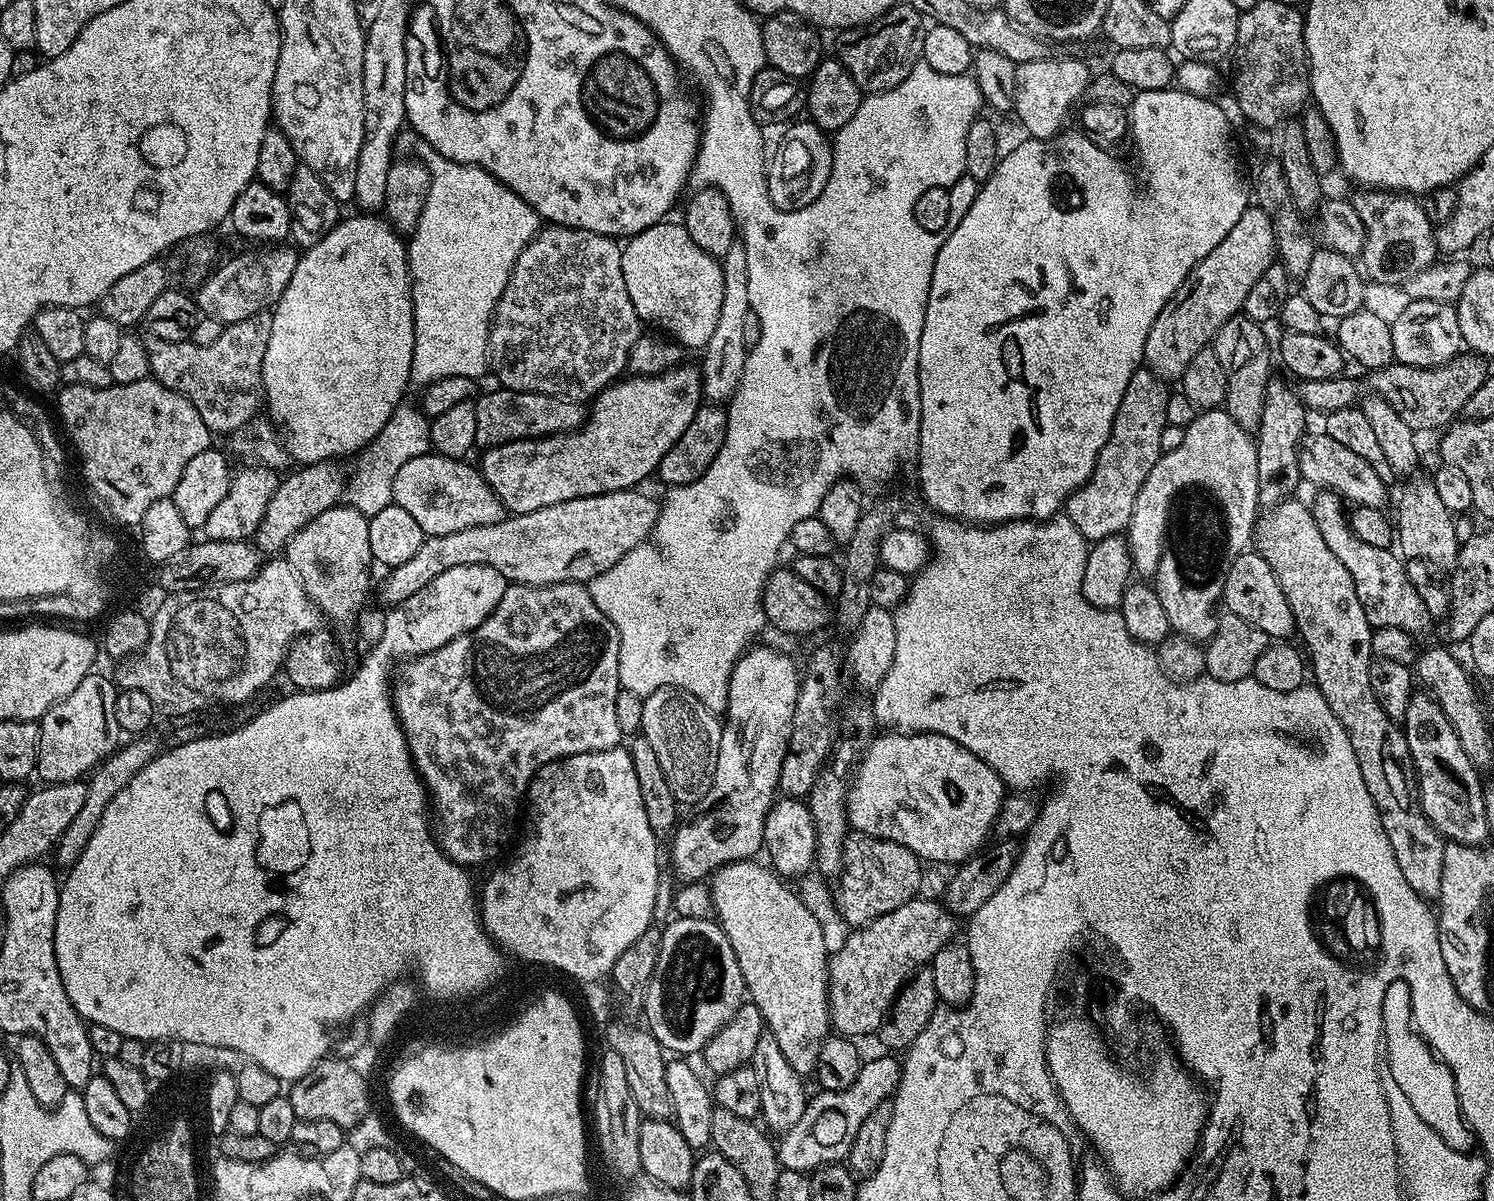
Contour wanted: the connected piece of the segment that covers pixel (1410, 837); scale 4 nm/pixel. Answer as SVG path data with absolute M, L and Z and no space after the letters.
M1289 498L1259 513L1254 533L1255 551L1266 558L1266 562L1270 562L1270 570L1274 570L1278 586L1282 586L1282 594L1286 594L1286 602L1290 602L1290 610L1296 619L1296 632L1304 639L1303 647L1310 661L1314 687L1322 694L1322 698L1326 698L1330 710L1334 710L1334 718L1342 722L1350 738L1350 746L1354 746L1358 770L1362 770L1362 782L1366 782L1366 790L1370 790L1370 798L1374 798L1382 830L1386 830L1386 838L1390 842L1390 850L1394 850L1402 878L1410 882L1410 888L1422 899L1435 901L1442 886L1442 858L1446 841L1426 818L1420 805L1416 768L1412 764L1403 727L1393 722L1386 710L1378 706L1378 698L1374 698L1374 686L1370 686L1370 666L1374 659L1372 623L1362 610L1362 602L1358 602L1358 590L1354 590L1354 578L1350 578L1350 570L1346 570L1346 566L1342 566L1342 562L1338 562L1337 556L1330 551L1330 546L1326 546L1326 538L1322 538L1322 530L1318 530L1318 522L1314 522L1311 507L1296 499Z

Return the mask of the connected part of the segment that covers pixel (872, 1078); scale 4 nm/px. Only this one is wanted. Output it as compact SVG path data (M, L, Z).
M884 1055L888 1056L880 1056L877 1060L865 1059L858 1070L858 1078L854 1078L854 1084L846 1086L846 1090L838 1090L837 1092L820 1090L817 1091L817 1096L813 1095L809 1099L806 1110L802 1110L802 1118L798 1118L798 1122L794 1122L794 1126L787 1128L775 1145L781 1168L811 1174L814 1169L821 1168L824 1164L838 1164L847 1161L850 1146L858 1134L858 1126L862 1126L862 1122L866 1122L866 1118L870 1115L870 1110L874 1110L874 1106L878 1106L886 1099L895 1097L896 1090L900 1086L901 1061L897 1057L896 1060L892 1057L895 1055Z

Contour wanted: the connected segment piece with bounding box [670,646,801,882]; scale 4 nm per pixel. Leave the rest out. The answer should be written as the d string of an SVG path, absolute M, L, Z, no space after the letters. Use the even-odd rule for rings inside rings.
M752 646L737 660L728 683L728 709L722 713L722 742L718 746L718 766L714 782L700 803L695 805L692 817L681 823L671 837L672 868L684 882L700 882L711 877L723 864L735 860L751 860L764 847L764 819L774 803L780 787L780 771L791 738L792 719L796 699L800 693L801 673L784 652L776 648Z

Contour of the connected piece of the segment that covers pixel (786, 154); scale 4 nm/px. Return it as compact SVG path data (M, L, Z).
M803 119L785 130L766 168L768 197L776 209L782 212L793 212L802 206L810 206L810 202L822 194L832 173L832 144L829 137L811 119Z

